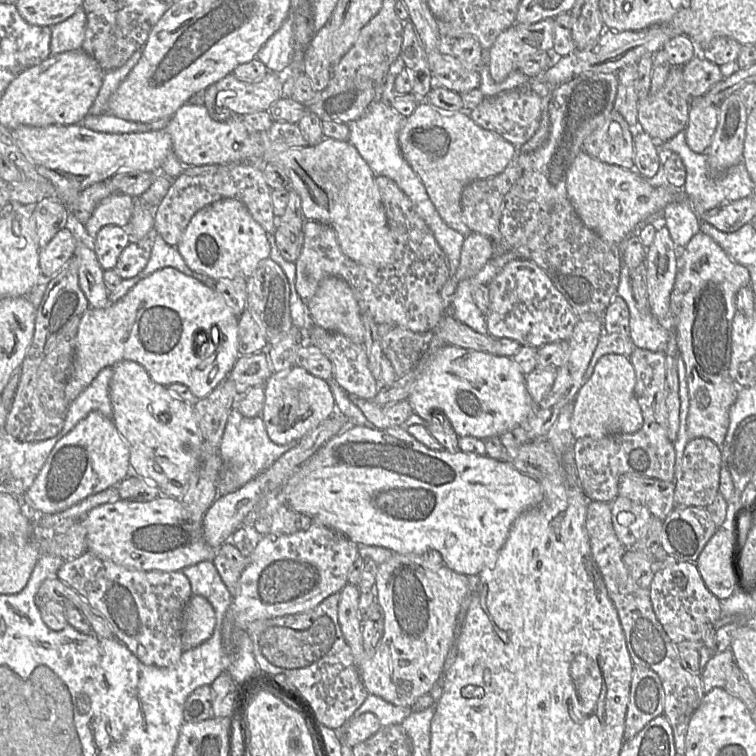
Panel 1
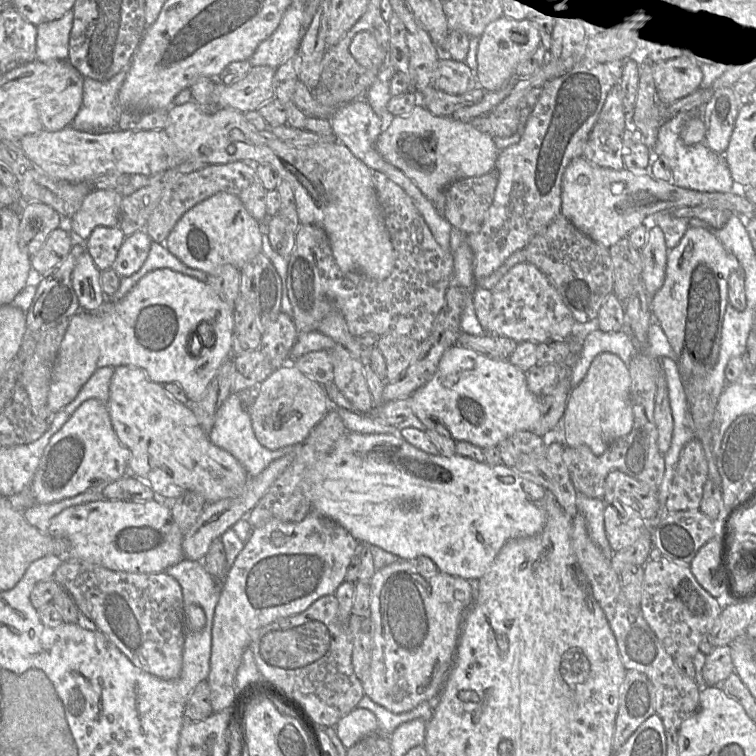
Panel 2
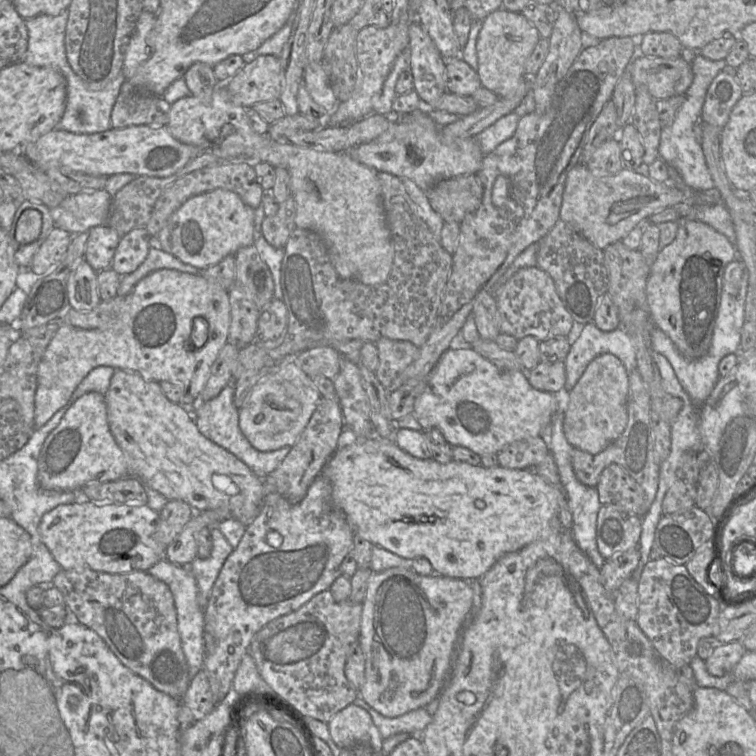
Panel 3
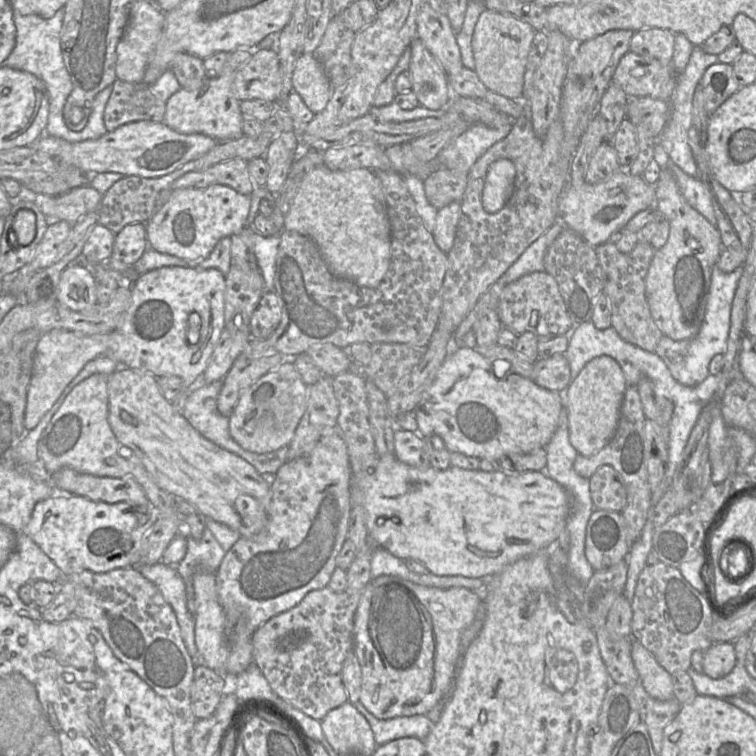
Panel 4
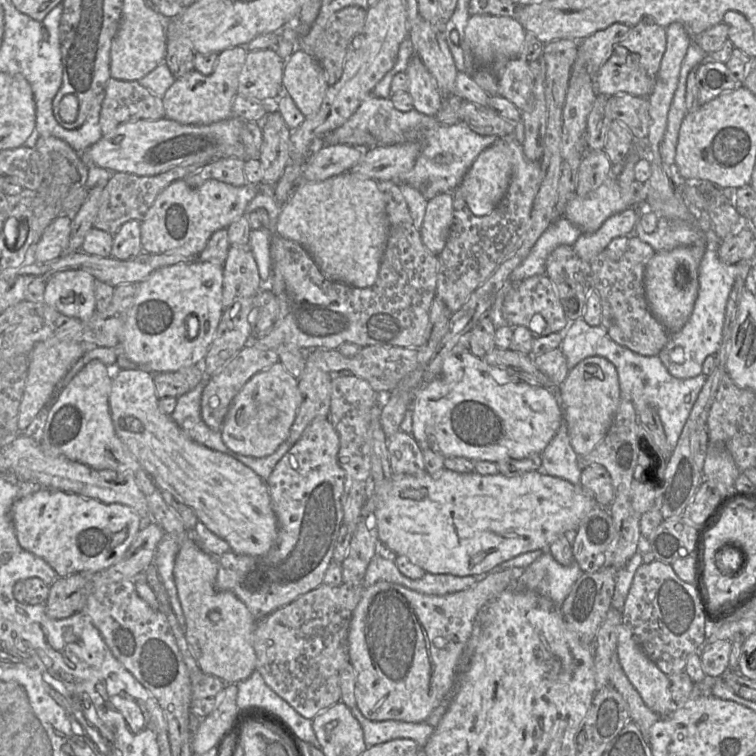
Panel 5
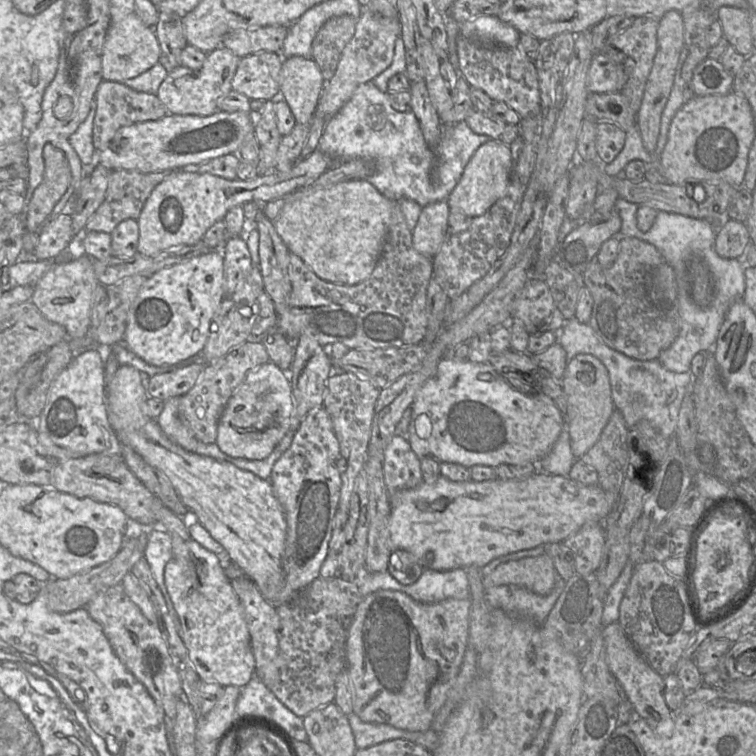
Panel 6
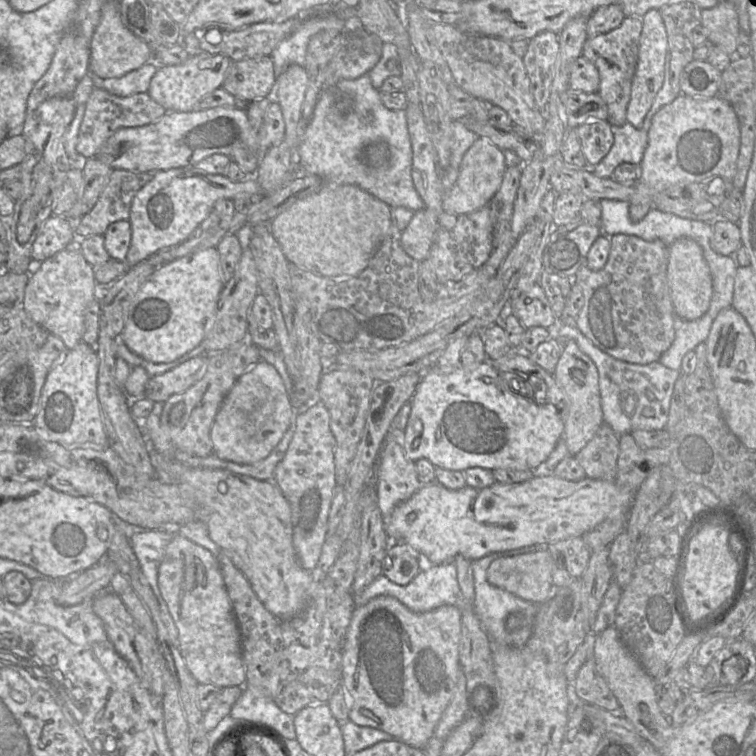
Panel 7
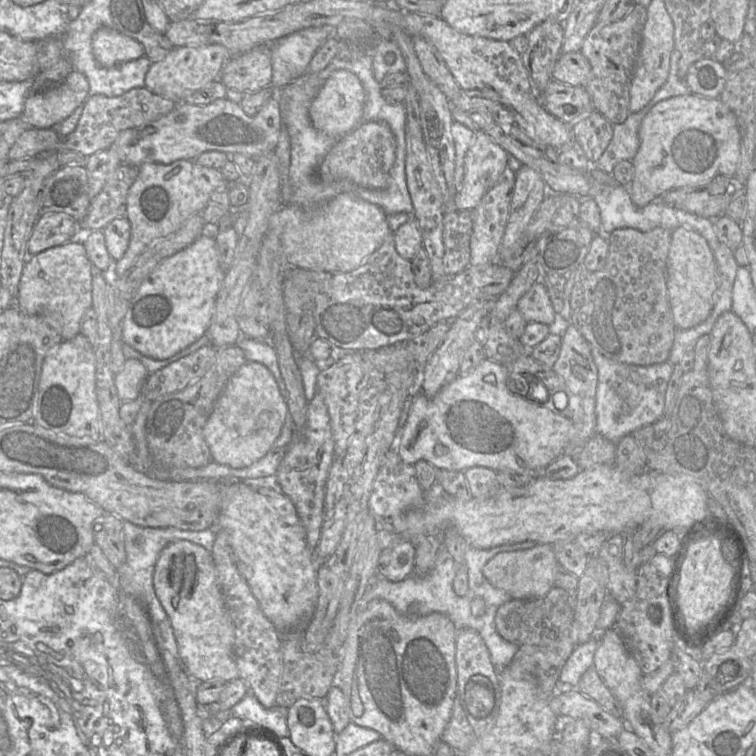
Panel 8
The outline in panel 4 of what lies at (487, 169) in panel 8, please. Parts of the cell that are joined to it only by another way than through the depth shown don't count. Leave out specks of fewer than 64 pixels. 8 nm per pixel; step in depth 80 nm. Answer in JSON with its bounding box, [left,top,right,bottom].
[481,159,515,213]

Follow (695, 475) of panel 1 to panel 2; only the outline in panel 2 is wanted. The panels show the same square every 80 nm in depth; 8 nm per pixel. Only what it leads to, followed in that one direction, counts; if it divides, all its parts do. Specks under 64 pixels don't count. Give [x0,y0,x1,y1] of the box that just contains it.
[666,438,709,513]

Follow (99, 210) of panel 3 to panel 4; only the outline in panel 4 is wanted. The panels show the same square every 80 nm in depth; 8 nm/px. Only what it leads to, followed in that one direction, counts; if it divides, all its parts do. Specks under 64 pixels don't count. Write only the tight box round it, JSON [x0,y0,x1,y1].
[19,186,103,226]

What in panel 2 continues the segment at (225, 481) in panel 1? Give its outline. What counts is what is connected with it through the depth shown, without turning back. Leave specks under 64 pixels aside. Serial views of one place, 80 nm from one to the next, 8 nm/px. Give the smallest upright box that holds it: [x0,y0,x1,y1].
[208,393,297,477]

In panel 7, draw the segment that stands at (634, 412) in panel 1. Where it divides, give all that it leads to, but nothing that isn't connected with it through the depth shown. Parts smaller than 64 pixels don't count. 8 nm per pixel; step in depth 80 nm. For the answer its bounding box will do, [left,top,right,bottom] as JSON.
[553,340,604,456]

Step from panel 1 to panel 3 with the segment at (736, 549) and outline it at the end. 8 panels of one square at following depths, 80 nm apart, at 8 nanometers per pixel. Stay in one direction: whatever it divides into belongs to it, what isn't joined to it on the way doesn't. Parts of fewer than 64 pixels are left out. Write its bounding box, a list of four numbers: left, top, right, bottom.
[685,539,728,606]

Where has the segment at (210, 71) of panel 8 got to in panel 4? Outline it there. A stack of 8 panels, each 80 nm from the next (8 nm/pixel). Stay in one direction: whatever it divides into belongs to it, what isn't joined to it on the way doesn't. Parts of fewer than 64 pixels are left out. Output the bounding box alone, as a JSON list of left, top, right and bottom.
[164,49,254,142]

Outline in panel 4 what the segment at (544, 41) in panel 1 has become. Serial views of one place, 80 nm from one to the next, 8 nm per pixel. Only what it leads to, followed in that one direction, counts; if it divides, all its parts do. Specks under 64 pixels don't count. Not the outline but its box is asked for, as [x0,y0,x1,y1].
[472,10,536,100]

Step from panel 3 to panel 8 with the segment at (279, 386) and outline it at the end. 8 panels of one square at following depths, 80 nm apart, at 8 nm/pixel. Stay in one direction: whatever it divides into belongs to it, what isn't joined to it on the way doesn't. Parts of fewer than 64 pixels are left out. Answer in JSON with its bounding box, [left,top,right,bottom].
[203,362,289,468]

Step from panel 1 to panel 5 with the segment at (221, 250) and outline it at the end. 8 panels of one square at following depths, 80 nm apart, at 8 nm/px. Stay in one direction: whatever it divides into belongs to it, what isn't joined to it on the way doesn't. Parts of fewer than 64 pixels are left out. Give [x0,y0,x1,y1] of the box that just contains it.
[141,179,275,257]

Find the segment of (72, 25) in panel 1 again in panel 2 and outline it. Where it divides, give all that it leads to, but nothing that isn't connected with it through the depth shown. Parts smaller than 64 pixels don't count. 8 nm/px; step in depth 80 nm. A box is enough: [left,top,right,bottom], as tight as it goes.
[36,10,73,61]

